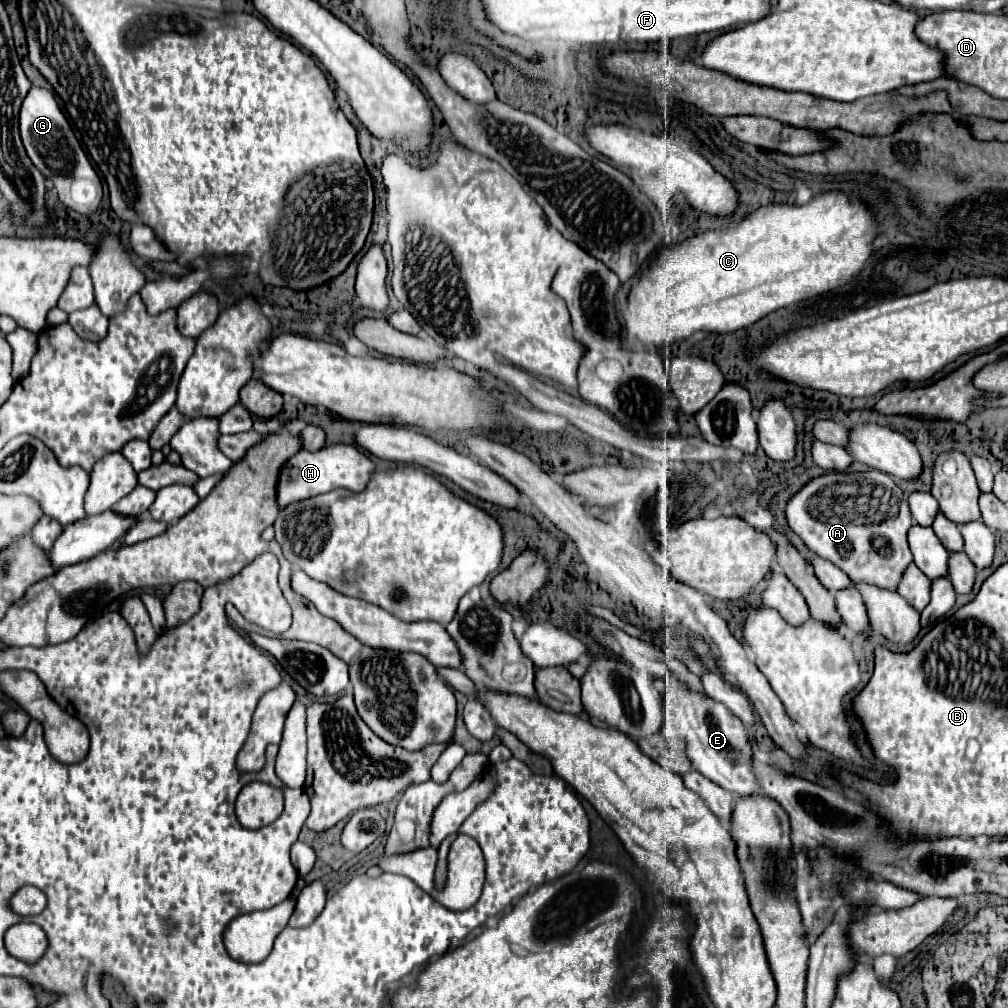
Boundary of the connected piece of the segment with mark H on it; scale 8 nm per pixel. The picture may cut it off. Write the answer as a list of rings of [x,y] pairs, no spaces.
[[[338,443],[338,445],[318,449],[314,453],[302,449],[296,455],[292,455],[280,467],[280,475],[278,475],[278,483],[276,483],[278,507],[284,509],[284,507],[288,507],[292,503],[298,503],[298,501],[328,493],[328,491],[338,489],[338,487],[364,489],[372,471],[374,471],[374,463],[356,445]]]

